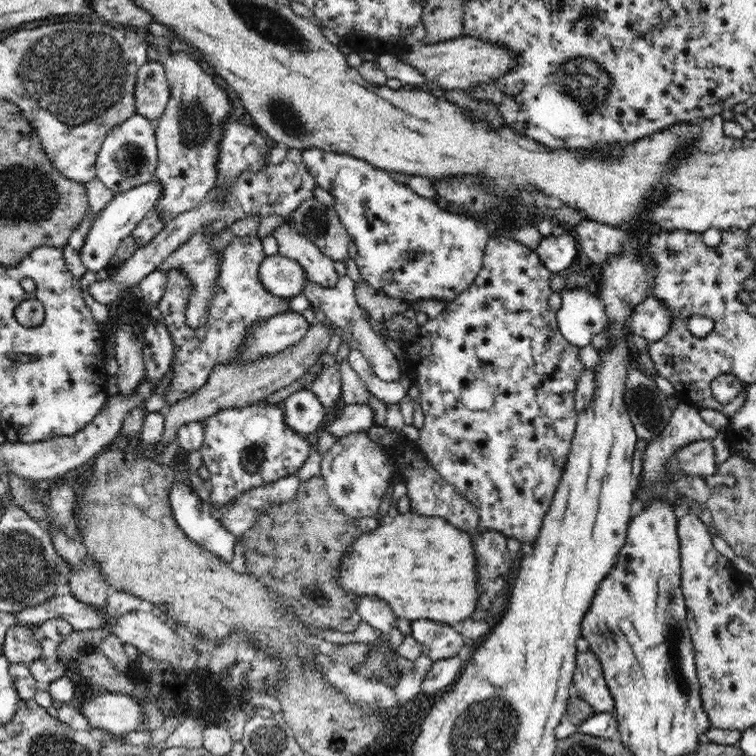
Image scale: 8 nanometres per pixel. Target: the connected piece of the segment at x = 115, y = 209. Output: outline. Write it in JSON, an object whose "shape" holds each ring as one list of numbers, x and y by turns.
{"shape":[[156,179,135,186,126,192,115,193,114,198,106,204,106,208,96,216,86,236,86,243,79,252,82,262,87,270,97,273,99,270,108,268,115,261,115,251,120,243,135,229,135,226,154,209,165,192,161,183]]}

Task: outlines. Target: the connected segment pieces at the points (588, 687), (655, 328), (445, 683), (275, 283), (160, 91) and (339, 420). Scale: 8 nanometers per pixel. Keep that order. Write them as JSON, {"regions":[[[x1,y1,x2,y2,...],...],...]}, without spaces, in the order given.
{"regions":[[[592,651,577,652,577,665,573,683,579,696,588,702,596,713,614,713,614,697,602,670,601,659]],[[648,297,629,320,634,335,642,336,649,342,658,342,666,336,672,322,672,311,666,303,656,297]],[[459,657,446,658,444,661,434,661,423,679,421,692,432,695,438,692,442,694,443,691,448,689,448,686,452,686,457,681,464,666,464,660]],[[280,254,266,256,261,262,260,273,266,290,272,294,292,298,305,290,306,271,294,259]],[[148,60,138,68,136,86,134,86,138,114,157,120,166,109,169,94,168,81,160,60]],[[368,403,347,404,342,405,336,415,329,417,321,430,327,430,336,438,340,438,350,433,367,432,373,425,374,410]]]}

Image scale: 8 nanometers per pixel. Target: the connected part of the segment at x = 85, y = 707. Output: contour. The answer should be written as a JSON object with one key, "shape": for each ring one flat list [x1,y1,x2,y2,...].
{"shape":[[104,691,93,698,84,700,82,706,77,708,77,712,88,721,90,729,98,728,117,736,131,733,144,722,143,712,134,697,122,693]]}

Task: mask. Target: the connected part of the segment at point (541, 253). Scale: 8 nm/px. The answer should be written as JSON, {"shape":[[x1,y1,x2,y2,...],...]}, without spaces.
{"shape":[[565,232,562,235,543,237,539,246,534,250,548,270,562,273,578,256,577,238]]}

